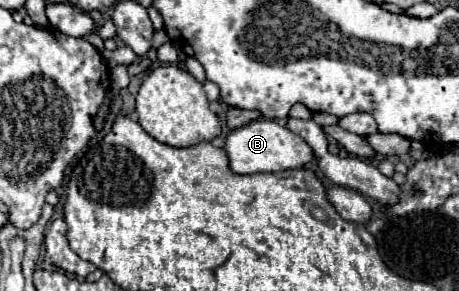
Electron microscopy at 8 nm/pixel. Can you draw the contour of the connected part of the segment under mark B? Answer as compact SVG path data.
M253 120L241 128L235 128L225 140L225 152L229 156L229 168L235 174L257 174L257 172L281 172L303 168L313 160L313 150L307 142L293 134L289 128L281 126L275 120Z

